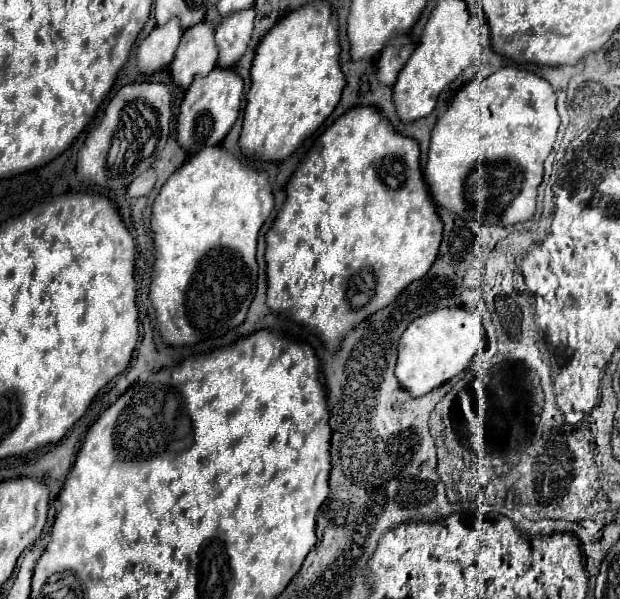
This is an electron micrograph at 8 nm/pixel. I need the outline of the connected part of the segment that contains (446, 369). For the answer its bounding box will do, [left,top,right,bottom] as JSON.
[396,308,486,396]

